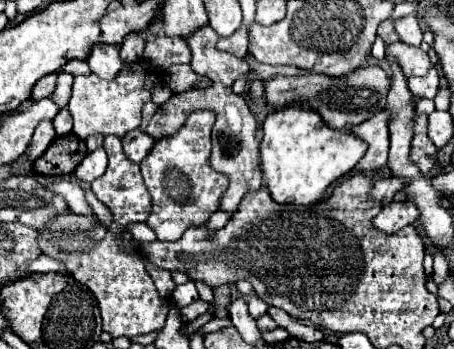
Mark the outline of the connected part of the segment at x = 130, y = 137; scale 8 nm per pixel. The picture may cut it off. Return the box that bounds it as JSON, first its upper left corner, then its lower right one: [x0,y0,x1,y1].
[123,129,155,163]

